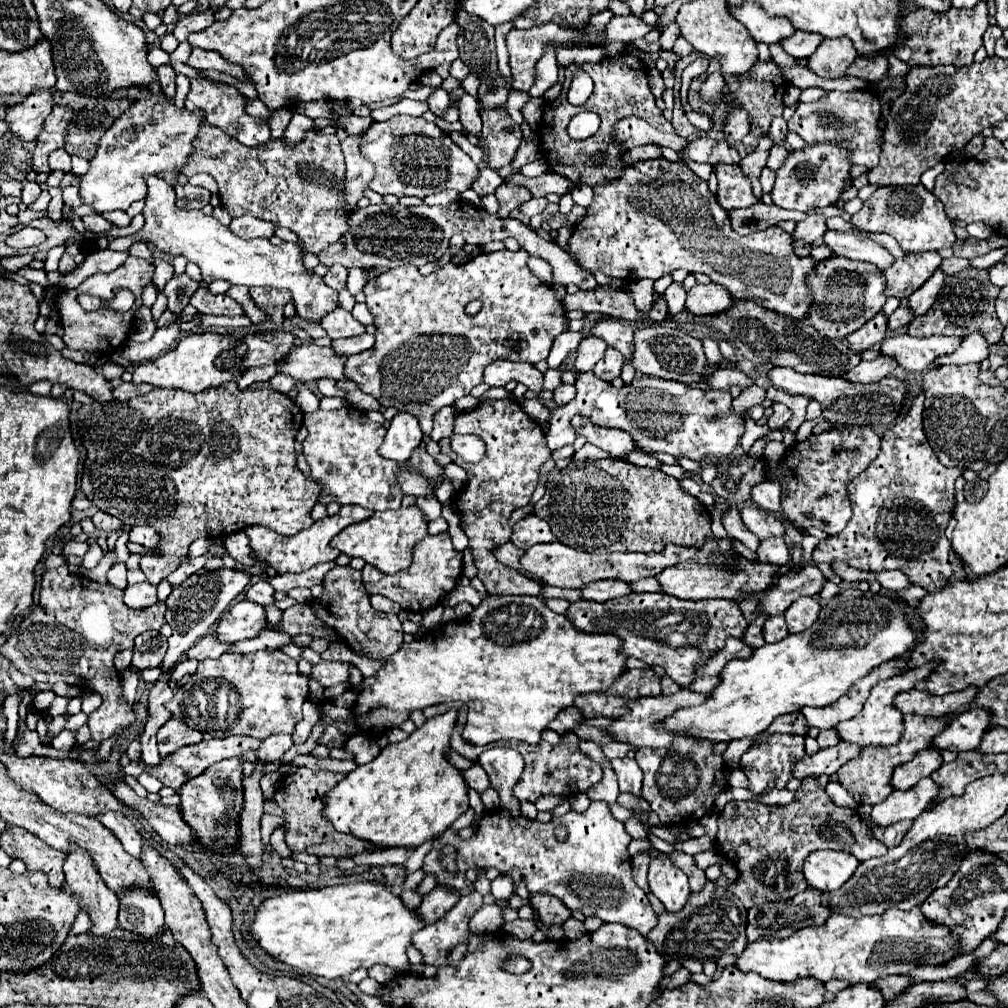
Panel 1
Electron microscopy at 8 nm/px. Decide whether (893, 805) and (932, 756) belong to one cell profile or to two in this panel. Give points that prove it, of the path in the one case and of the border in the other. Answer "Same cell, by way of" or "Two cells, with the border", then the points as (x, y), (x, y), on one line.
Two cells, with the border (895, 789), (901, 791), (909, 790), (910, 788), (917, 786), (924, 778), (931, 776)

